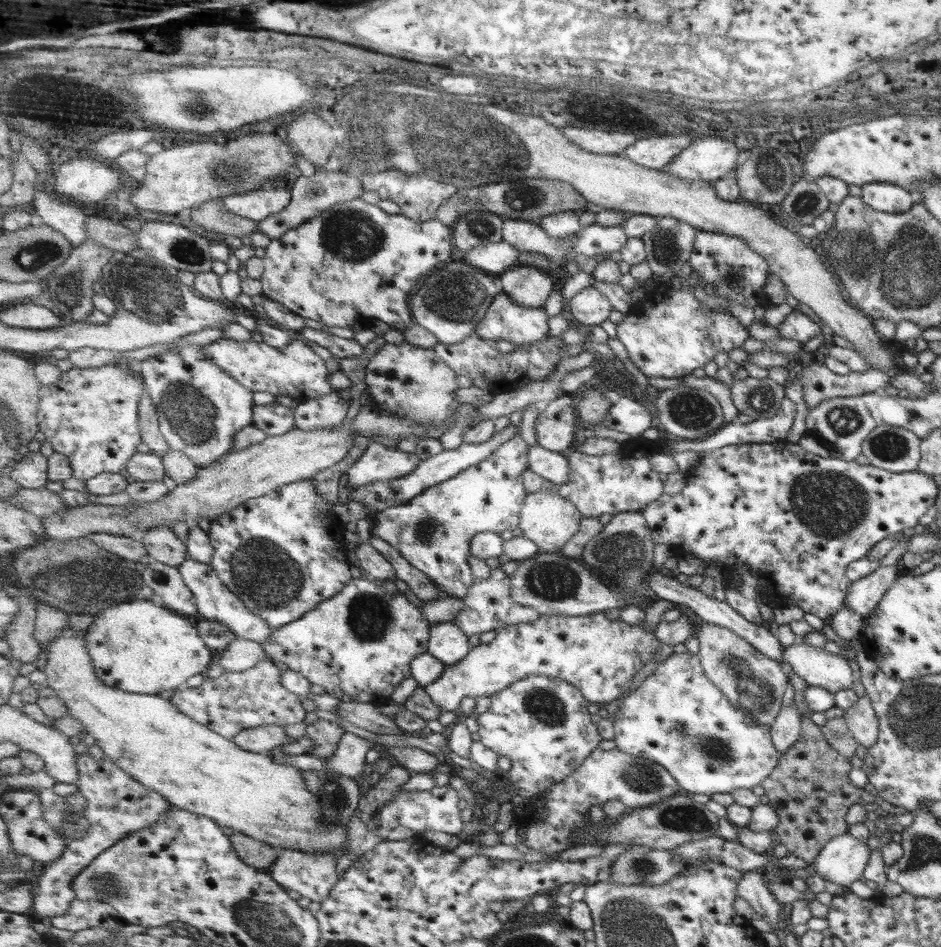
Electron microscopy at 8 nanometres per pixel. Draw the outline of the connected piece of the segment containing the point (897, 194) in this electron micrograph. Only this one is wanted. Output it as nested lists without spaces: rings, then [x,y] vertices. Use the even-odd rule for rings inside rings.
[[[868,183],[861,186],[861,199],[880,212],[908,212],[915,203],[910,191],[890,183]]]

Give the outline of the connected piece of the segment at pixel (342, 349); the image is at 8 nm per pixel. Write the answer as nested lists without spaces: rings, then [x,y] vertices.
[[[307,326],[300,332],[300,334],[308,338],[308,340],[316,342],[316,344],[319,344],[324,348],[328,348],[331,353],[341,359],[360,356],[366,347],[362,342],[358,342],[356,338],[341,338],[340,336],[336,336],[322,329],[316,330]]]

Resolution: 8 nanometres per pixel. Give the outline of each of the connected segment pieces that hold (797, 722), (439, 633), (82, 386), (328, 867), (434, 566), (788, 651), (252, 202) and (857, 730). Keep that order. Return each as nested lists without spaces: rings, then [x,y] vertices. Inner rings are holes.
[[[782,707],[779,710],[770,727],[770,739],[779,754],[789,750],[798,741],[802,720],[801,712],[796,708]]]
[[[431,623],[430,629],[432,634],[429,653],[440,658],[447,665],[461,663],[472,652],[468,634],[456,623]]]
[[[128,365],[101,366],[100,368],[74,367],[64,371],[61,380],[54,386],[43,385],[40,401],[40,430],[48,442],[54,444],[56,453],[64,454],[72,460],[74,478],[92,480],[95,476],[107,472],[122,472],[131,458],[138,453],[144,442],[140,426],[140,402],[146,394],[147,384],[140,369],[130,369]]]
[[[281,850],[282,854],[272,868],[276,882],[295,890],[311,901],[323,903],[338,884],[337,857],[310,855],[296,850]]]
[[[524,436],[512,437],[482,463],[468,467],[468,470],[462,471],[458,476],[431,486],[413,499],[377,514],[372,534],[378,534],[396,545],[414,566],[430,575],[433,582],[438,581],[443,586],[444,594],[454,593],[456,598],[463,599],[478,579],[469,560],[469,556],[472,555],[472,537],[480,532],[502,534],[504,530],[513,531],[521,528],[524,503],[529,495],[523,477],[524,471],[530,465],[529,451],[530,445],[524,440]]]
[[[800,640],[784,647],[782,660],[785,669],[798,674],[807,686],[820,687],[832,694],[852,689],[858,679],[848,660]]]
[[[287,188],[254,190],[248,194],[234,194],[223,199],[231,213],[262,222],[273,214],[285,211],[293,201],[293,192]]]
[[[867,695],[858,697],[841,718],[858,745],[868,748],[876,743],[879,725]]]

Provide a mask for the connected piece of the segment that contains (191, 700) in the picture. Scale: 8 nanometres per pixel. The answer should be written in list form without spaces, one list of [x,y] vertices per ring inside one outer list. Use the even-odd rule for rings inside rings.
[[[262,659],[258,665],[246,672],[226,670],[222,676],[210,677],[196,688],[181,688],[171,700],[183,714],[228,739],[236,739],[246,730],[260,726],[285,727],[304,723],[309,713],[304,710],[302,696],[284,685],[283,671],[272,659]]]

